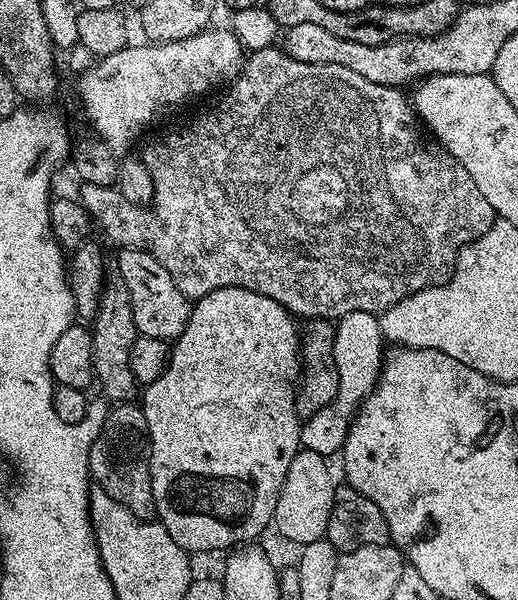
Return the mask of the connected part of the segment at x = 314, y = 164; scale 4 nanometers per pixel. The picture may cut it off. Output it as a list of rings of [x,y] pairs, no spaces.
[[[275,46],[249,53],[236,79],[226,90],[218,108],[208,109],[179,136],[170,136],[166,140],[166,149],[162,152],[162,176],[160,172],[162,220],[156,213],[149,212],[149,207],[128,202],[128,198],[119,194],[117,187],[82,184],[80,188],[84,210],[88,210],[91,221],[97,227],[98,224],[102,227],[103,234],[112,243],[118,244],[119,249],[135,248],[152,254],[152,258],[156,258],[156,262],[160,262],[160,266],[172,274],[172,282],[176,282],[187,300],[193,302],[212,294],[212,290],[240,286],[280,302],[298,318],[306,316],[338,322],[353,312],[381,314],[420,290],[446,283],[454,274],[462,247],[488,234],[494,225],[496,213],[492,206],[488,206],[488,198],[480,194],[476,182],[472,182],[468,170],[457,164],[449,152],[418,145],[418,132],[414,129],[416,113],[402,88],[385,88],[383,84],[368,82],[364,74],[355,74],[353,70],[348,70],[348,66],[298,62],[281,47]]]

